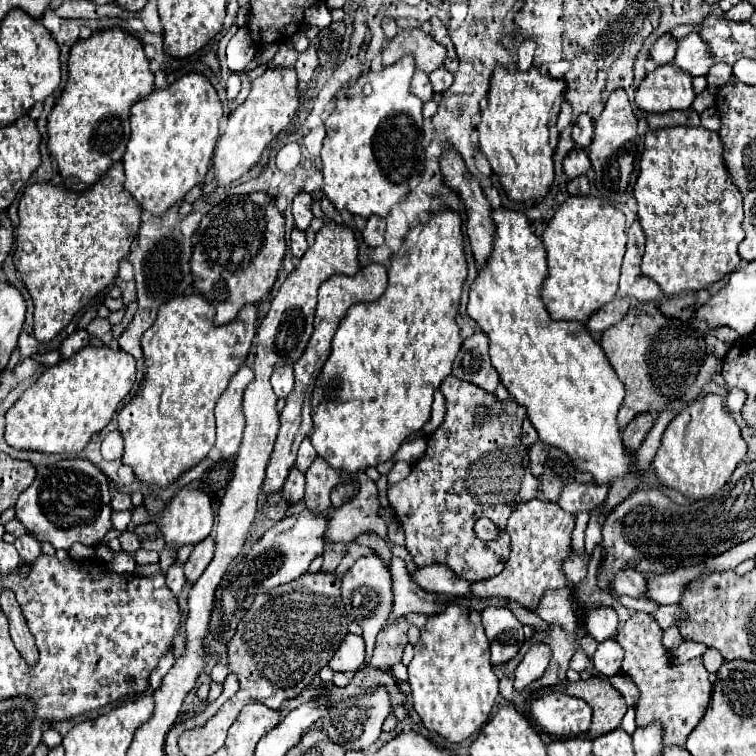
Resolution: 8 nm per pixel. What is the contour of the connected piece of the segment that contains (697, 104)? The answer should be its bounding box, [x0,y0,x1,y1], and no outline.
[693,89,713,113]

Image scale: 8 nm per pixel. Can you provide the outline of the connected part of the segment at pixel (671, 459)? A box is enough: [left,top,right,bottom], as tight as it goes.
[653,395,747,499]

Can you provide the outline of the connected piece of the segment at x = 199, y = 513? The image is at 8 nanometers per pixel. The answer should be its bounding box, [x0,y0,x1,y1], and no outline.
[159,487,213,575]

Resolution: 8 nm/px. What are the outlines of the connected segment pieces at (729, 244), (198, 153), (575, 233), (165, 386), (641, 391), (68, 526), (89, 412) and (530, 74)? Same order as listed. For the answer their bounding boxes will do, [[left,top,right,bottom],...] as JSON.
[[633,127,745,295],[123,73,223,215],[543,197,625,323],[119,295,257,489],[601,301,707,429],[15,459,111,549],[5,347,135,453],[477,67,563,203]]

